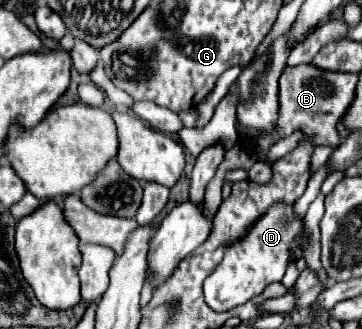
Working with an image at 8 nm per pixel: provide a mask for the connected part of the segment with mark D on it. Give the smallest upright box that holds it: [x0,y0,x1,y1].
[207,201,309,311]

